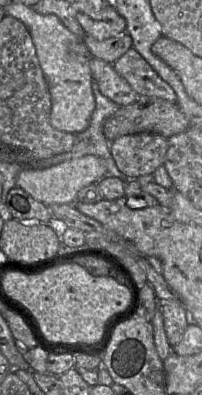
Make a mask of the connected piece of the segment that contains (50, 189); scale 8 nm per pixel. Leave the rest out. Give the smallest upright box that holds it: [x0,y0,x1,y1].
[16,155,107,205]

